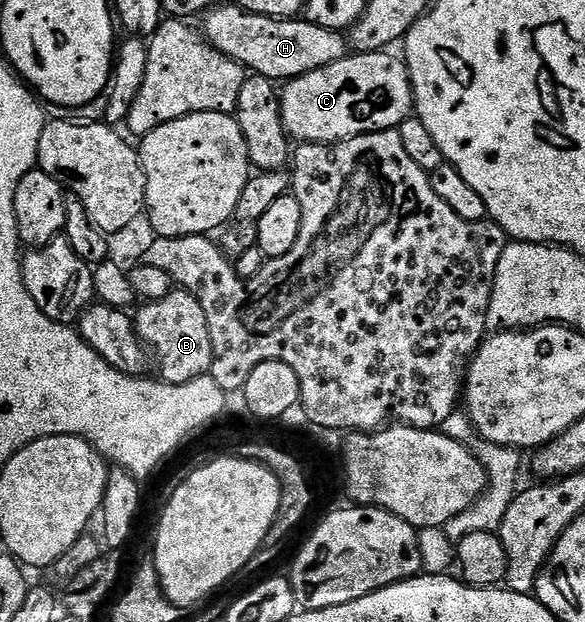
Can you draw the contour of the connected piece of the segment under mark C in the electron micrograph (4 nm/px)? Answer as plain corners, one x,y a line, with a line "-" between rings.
352,52
334,64
326,64
326,68
318,68
314,72
306,72
302,76
285,81
279,91
280,115
289,139
300,144
340,142
343,138
353,138
359,134
373,134
375,130
397,129
406,119
413,117
414,99
408,63
403,57
396,55
395,58
388,53
392,52
375,54

